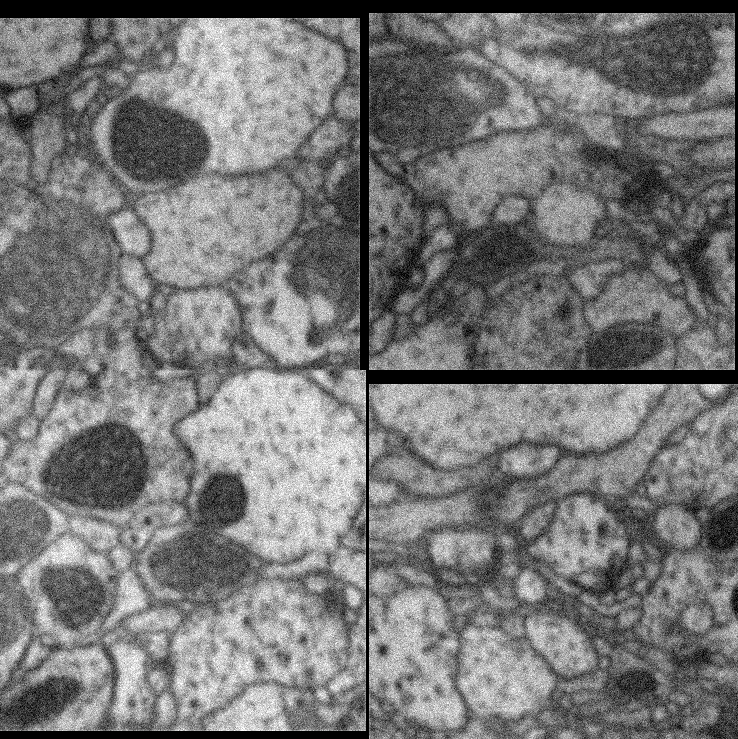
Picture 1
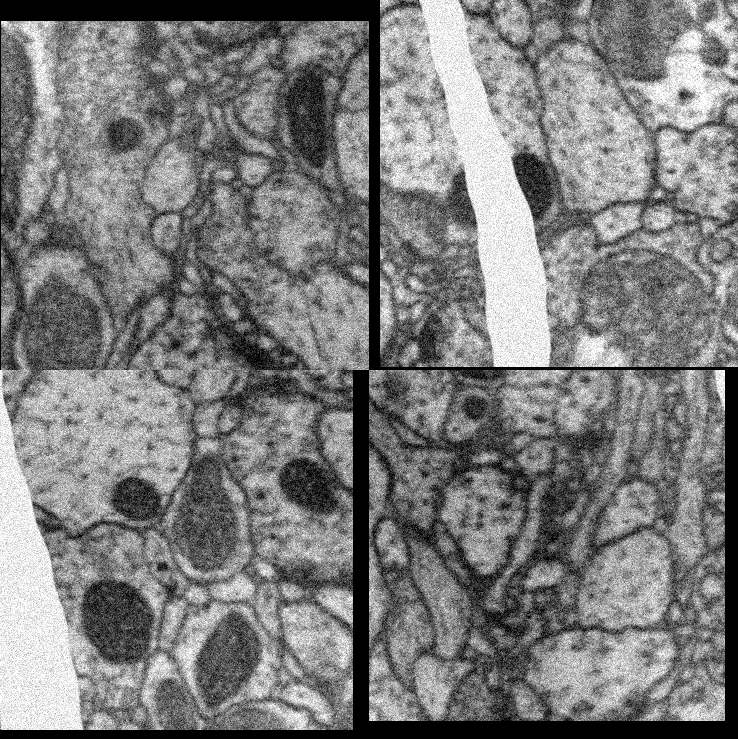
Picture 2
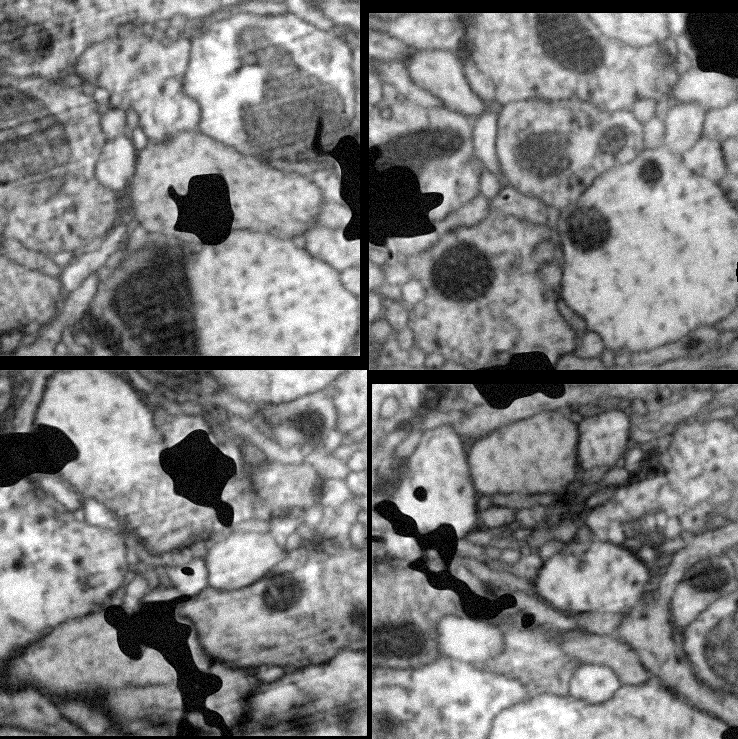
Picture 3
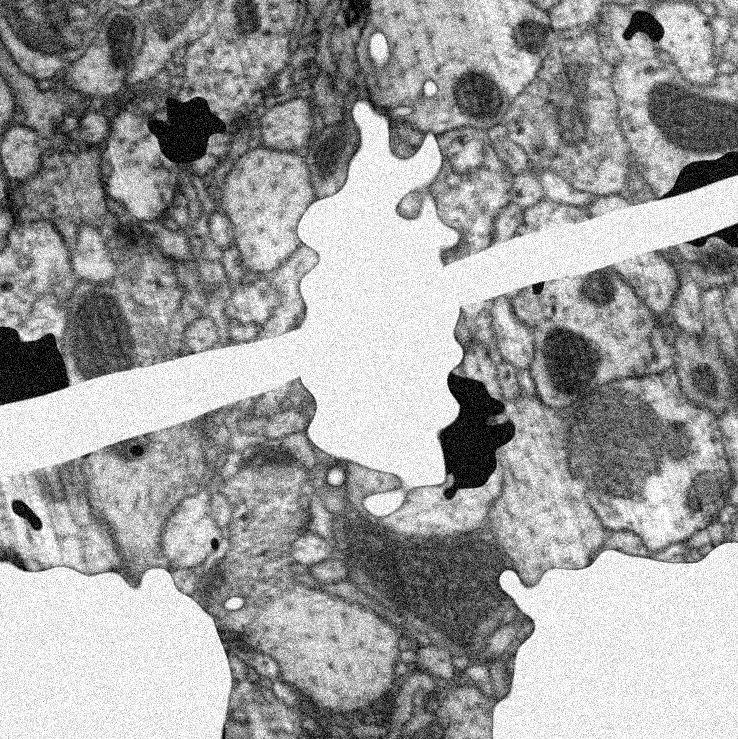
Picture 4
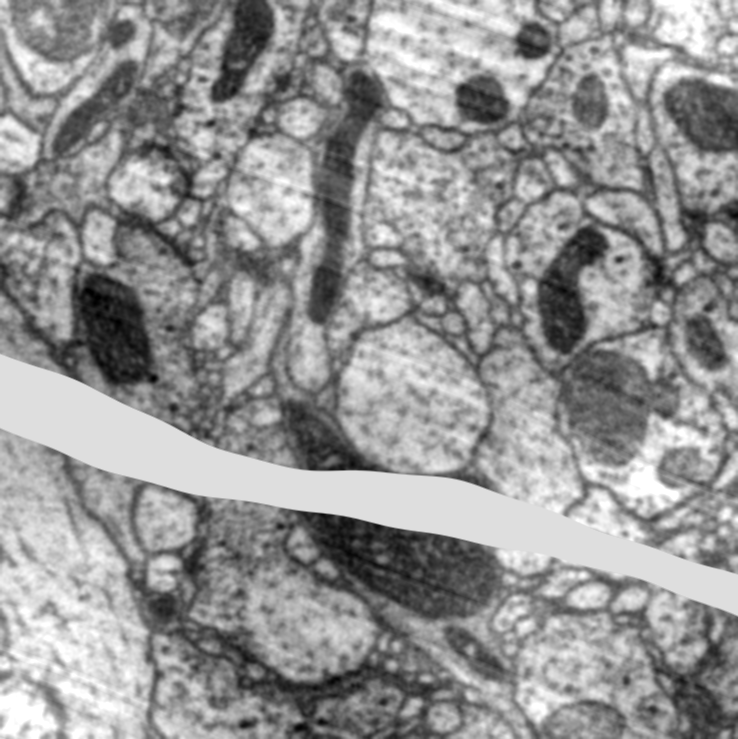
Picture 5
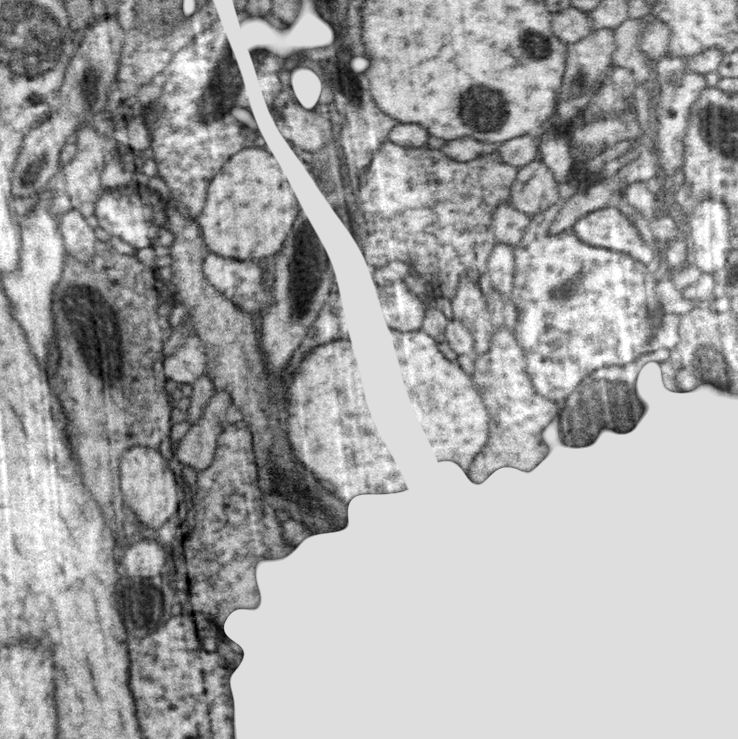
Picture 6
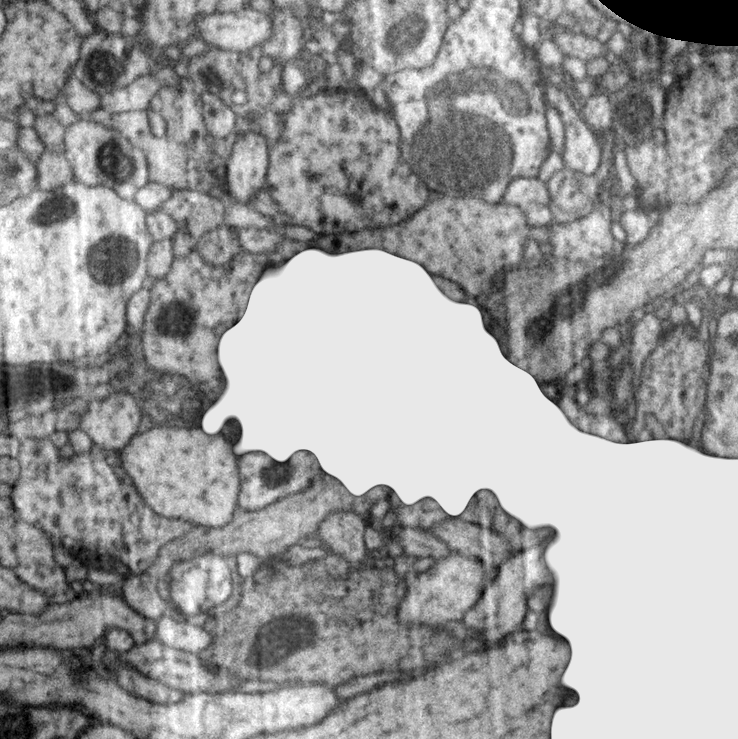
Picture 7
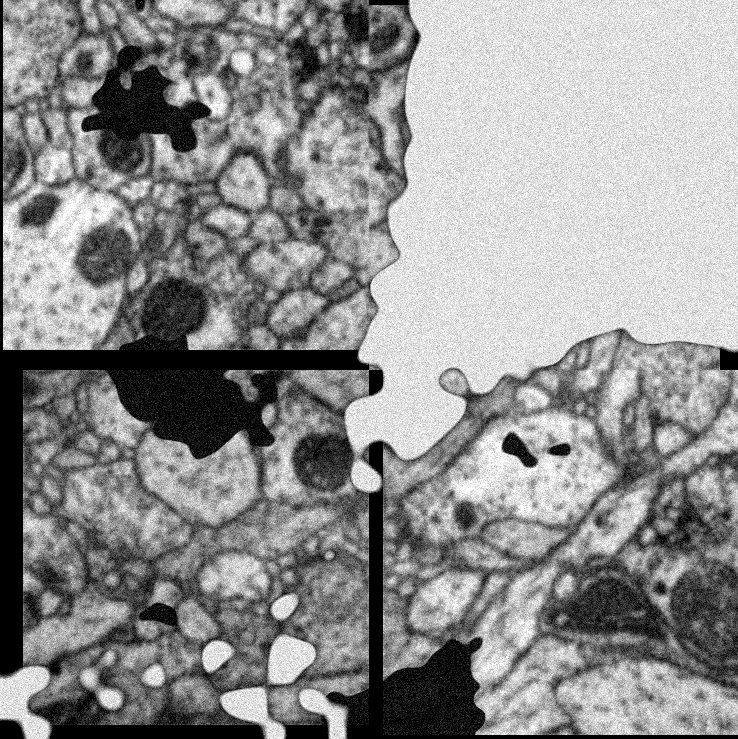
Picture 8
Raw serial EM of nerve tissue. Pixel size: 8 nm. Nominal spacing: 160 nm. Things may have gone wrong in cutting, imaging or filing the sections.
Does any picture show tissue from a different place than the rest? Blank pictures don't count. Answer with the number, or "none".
none

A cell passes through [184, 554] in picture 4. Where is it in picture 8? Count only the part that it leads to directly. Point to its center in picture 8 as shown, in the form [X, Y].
[442, 603]

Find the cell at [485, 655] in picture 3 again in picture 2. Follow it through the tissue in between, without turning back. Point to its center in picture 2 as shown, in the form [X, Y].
[434, 682]

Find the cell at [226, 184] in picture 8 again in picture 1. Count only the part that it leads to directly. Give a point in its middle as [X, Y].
[68, 695]

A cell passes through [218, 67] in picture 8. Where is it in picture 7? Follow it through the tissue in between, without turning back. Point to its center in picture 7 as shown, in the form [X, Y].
[187, 158]

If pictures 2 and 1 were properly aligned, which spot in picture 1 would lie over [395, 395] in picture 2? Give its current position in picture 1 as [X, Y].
[688, 442]

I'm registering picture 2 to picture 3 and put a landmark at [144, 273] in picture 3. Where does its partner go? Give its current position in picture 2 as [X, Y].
[459, 206]

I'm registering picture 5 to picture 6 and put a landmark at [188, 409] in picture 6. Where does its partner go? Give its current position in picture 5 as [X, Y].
[211, 378]

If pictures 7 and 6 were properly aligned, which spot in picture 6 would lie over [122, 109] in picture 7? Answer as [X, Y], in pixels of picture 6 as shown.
[633, 94]

